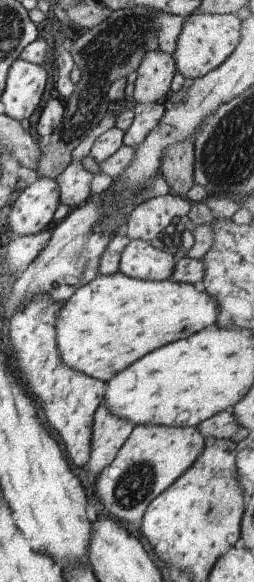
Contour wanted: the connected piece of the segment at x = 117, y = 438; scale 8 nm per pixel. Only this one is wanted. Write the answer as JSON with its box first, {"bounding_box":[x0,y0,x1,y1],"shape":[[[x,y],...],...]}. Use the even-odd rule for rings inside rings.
{"bounding_box":[86,402,133,475],"shape":[[[104,402],[100,404],[94,415],[92,450],[86,468],[99,475],[116,458],[133,427],[132,422],[112,414]]]}

